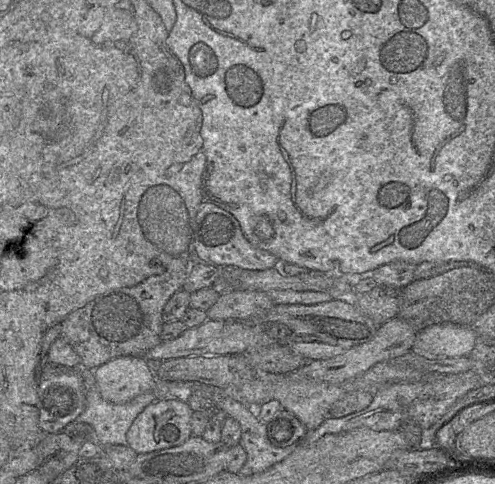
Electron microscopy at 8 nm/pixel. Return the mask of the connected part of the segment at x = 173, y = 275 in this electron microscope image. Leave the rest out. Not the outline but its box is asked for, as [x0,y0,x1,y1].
[60,267,192,370]

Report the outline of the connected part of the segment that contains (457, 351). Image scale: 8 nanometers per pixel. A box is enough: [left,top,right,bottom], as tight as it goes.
[411,323,476,359]

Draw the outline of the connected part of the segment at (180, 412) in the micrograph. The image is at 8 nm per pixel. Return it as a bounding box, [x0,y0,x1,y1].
[126,397,193,454]

